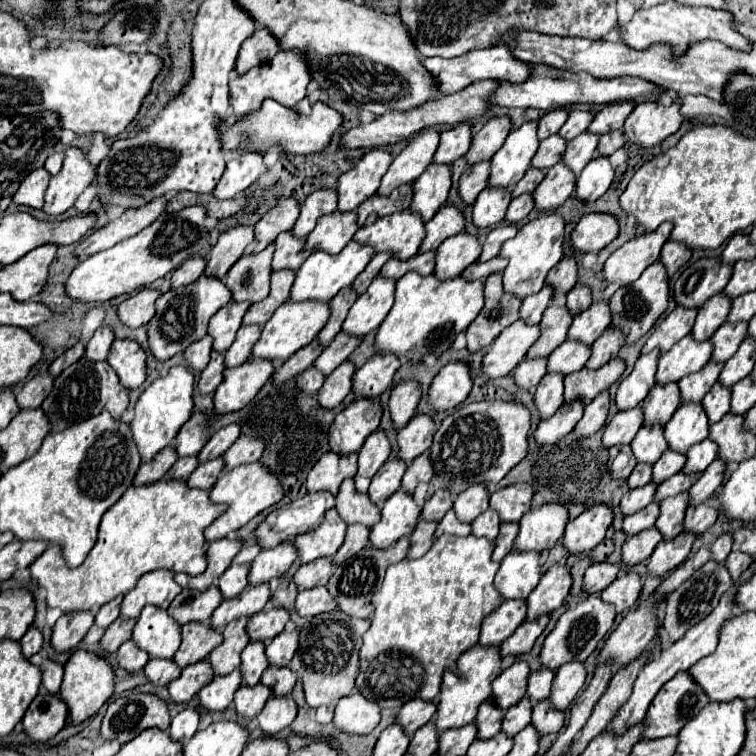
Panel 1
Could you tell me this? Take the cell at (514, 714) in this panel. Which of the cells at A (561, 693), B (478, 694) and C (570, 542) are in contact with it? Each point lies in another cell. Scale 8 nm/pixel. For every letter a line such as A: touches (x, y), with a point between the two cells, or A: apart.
A: apart
B: apart
C: apart

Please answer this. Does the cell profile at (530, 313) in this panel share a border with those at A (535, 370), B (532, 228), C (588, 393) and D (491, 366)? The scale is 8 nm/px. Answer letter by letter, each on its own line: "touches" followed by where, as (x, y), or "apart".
A: apart
B: touches (535, 292)
C: apart
D: touches (527, 323)

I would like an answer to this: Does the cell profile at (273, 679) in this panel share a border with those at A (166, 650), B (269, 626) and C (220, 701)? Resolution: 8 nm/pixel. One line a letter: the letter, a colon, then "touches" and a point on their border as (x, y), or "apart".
A: apart
B: apart
C: apart

